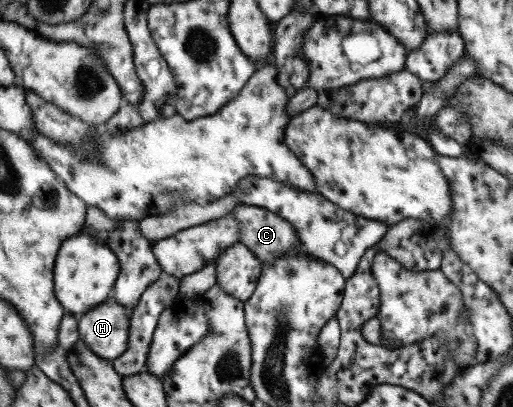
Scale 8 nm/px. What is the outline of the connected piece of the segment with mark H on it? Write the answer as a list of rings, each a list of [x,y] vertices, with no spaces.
[[[111,299],[102,302],[78,317],[78,339],[99,358],[116,359],[126,348],[130,315],[129,310]]]

